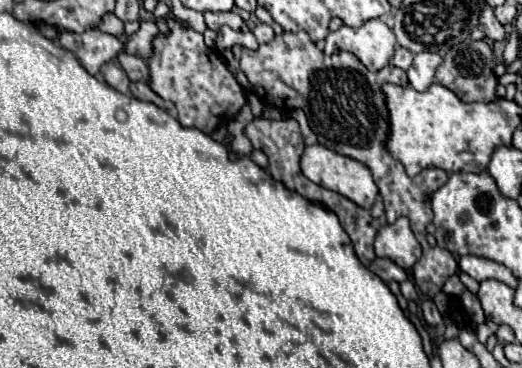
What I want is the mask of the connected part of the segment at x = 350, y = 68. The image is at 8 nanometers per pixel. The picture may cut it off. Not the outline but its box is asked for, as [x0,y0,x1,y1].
[240,31,458,299]

